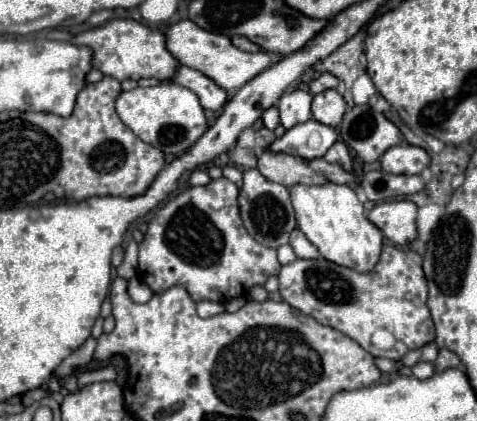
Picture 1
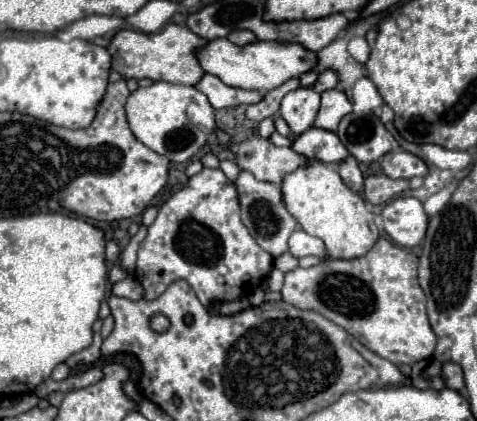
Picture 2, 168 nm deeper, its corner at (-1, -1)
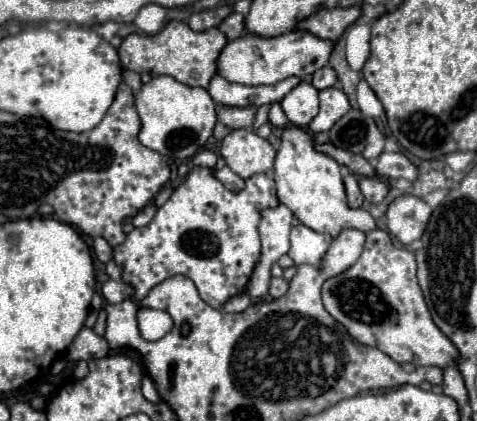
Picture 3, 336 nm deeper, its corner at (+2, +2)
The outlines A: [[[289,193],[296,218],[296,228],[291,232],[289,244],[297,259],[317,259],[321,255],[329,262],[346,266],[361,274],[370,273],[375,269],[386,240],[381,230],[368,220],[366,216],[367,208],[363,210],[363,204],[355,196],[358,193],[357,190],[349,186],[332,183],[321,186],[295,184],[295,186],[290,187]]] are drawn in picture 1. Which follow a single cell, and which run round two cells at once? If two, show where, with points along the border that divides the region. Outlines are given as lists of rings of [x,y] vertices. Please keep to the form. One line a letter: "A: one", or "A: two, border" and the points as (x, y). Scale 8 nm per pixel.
A: two, border (296, 227), (307, 240), (320, 254)

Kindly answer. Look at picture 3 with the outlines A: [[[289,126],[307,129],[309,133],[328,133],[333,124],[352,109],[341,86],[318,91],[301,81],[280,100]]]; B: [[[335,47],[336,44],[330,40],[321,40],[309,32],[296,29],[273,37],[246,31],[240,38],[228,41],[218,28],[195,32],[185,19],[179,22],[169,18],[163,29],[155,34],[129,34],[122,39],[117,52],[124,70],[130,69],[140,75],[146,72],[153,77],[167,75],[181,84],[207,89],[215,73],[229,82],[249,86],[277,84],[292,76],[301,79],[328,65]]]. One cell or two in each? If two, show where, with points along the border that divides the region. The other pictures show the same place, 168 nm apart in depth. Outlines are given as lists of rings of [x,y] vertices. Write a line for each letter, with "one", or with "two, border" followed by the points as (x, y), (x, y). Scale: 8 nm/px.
A: two, border (318, 91), (319, 109), (308, 123), (307, 128)
B: two, border (228, 41), (216, 58), (216, 72)

